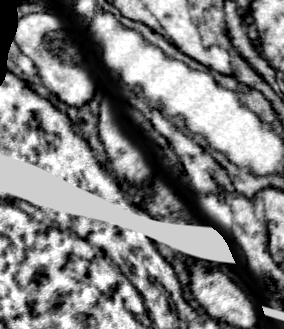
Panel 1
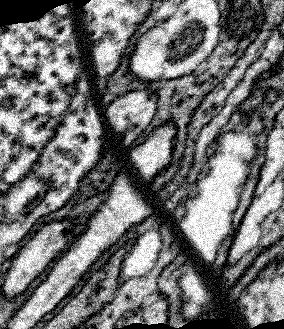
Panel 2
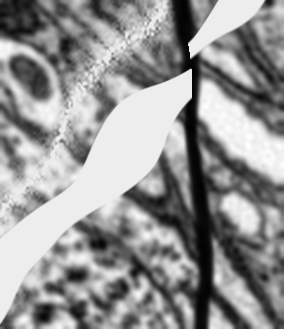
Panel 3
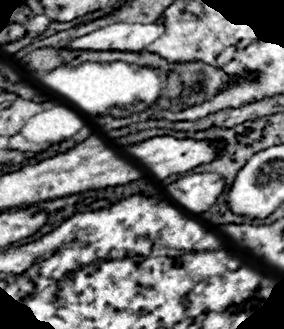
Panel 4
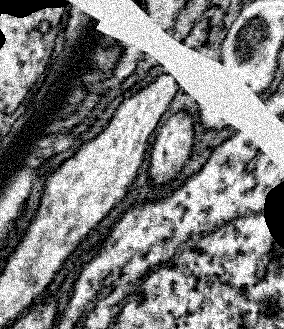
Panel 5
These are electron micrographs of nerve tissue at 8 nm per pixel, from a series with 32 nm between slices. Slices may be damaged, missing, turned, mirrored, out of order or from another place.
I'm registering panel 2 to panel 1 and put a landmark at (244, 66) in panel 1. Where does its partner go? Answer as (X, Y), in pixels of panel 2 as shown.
(242, 265)

